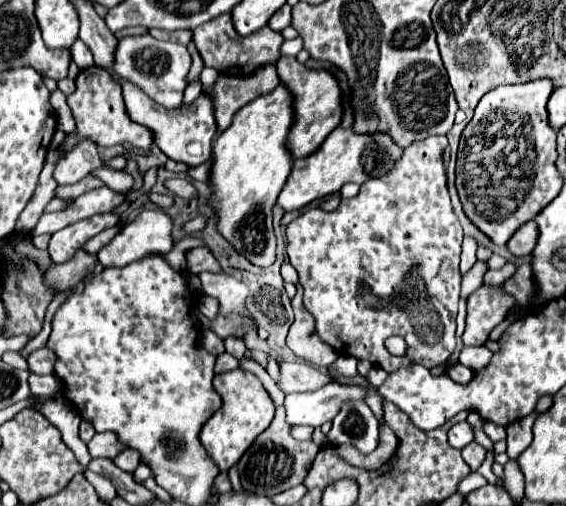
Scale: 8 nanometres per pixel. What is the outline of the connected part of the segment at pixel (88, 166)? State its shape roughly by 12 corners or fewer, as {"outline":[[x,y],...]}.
{"outline":[[85,137],[57,159],[53,179],[71,185],[101,167],[97,145]]}

